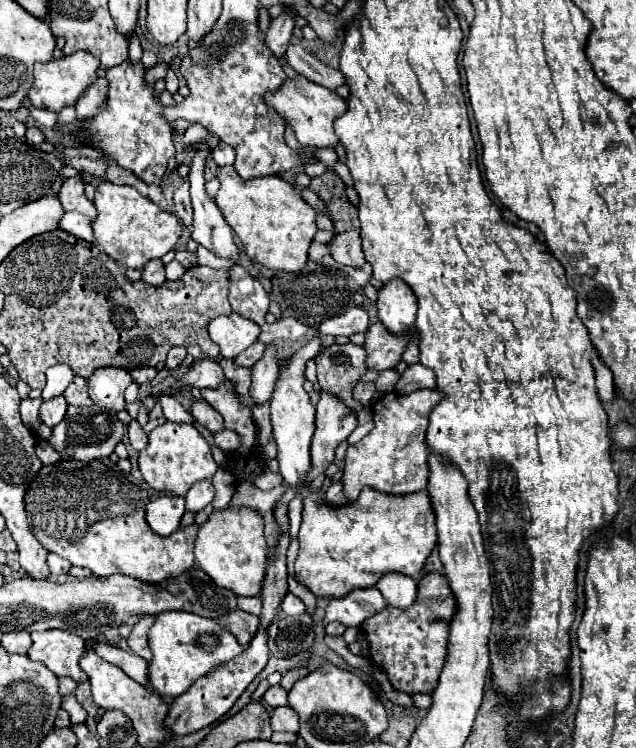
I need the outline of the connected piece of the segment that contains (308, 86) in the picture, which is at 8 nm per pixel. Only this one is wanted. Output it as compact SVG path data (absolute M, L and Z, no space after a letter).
M295 76L295 78L287 78L281 88L267 92L265 102L269 108L273 108L285 120L287 126L293 128L293 132L301 144L317 146L317 148L331 148L339 142L335 136L335 130L333 130L333 120L345 112L347 102L343 98L339 98L333 90L327 90L303 76Z

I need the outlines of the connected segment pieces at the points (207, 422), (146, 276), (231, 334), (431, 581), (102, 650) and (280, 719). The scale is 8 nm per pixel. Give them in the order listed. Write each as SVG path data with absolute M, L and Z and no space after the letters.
M197 400L191 408L191 416L203 426L207 428L209 432L223 432L225 426L223 426L223 418L219 416L219 412L215 412L205 400Z
M151 260L143 266L143 276L141 276L143 282L151 284L151 286L157 286L157 284L163 284L165 282L165 266L161 260Z
M235 312L229 316L217 316L209 322L209 336L221 348L223 358L235 358L257 342L259 334L259 324Z
M423 574L417 590L417 600L409 610L385 608L367 620L367 640L371 662L385 670L397 690L431 694L439 680L443 660L447 656L447 624L455 612L455 600L443 574Z
M95 642L93 648L95 648L97 656L101 656L103 660L121 668L129 678L133 678L141 686L147 686L147 662L143 658L139 658L131 652L125 652L117 646L111 646L107 642Z
M287 704L287 706L277 706L271 714L271 728L273 730L287 730L287 732L297 732L299 730L299 718L297 712Z

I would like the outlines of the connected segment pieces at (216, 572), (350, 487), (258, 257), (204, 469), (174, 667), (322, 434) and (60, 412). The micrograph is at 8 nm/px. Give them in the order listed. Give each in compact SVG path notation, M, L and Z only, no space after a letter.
M243 506L215 510L197 532L195 560L219 588L227 588L237 596L259 596L267 568L267 542L259 512Z
M423 390L407 396L391 392L373 404L373 430L363 440L349 446L345 454L341 484L349 502L353 502L365 486L385 494L411 494L427 488L425 430L429 426L429 412L439 400L439 392Z
M219 166L217 180L221 182L221 188L215 196L215 204L243 244L249 260L281 272L303 270L317 226L315 210L301 198L301 194L279 176L243 180L233 166Z
M165 422L149 434L149 446L139 452L139 470L153 490L175 492L175 496L185 496L191 484L205 478L213 478L219 466L213 460L207 440L191 424Z
M163 612L149 632L153 660L149 662L149 688L159 696L179 696L215 666L233 660L243 652L237 640L215 620L191 612Z
M321 392L315 420L317 430L311 440L311 470L305 480L307 484L327 470L335 458L335 448L357 428L355 412L351 412L337 396L331 396L329 392Z
M57 396L55 400L49 400L49 402L41 404L39 418L41 418L43 424L47 424L49 428L53 428L53 426L57 426L63 420L65 412L67 412L67 402L65 402L63 396Z

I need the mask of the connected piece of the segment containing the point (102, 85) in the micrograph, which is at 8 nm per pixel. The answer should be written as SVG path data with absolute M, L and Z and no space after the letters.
M98 77L93 84L89 84L89 88L83 92L83 96L79 96L79 100L75 104L77 120L93 116L95 110L99 110L99 104L103 104L107 94L108 82L105 77Z

